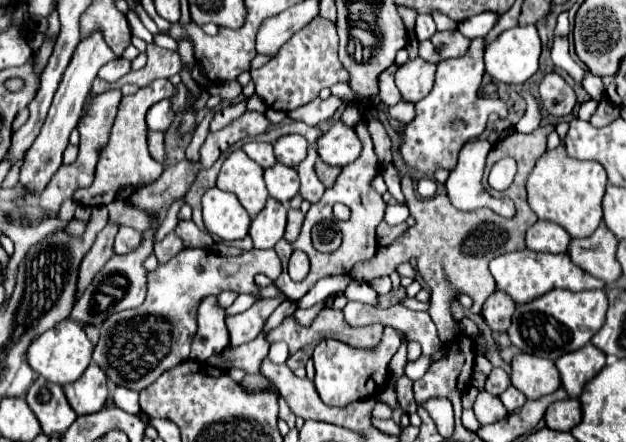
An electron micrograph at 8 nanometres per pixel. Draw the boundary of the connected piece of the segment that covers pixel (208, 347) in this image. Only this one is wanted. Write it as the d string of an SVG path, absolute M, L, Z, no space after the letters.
M207 297L199 305L199 327L191 345L191 359L207 361L211 355L229 347L229 331L225 325L225 311L217 307L215 297Z

